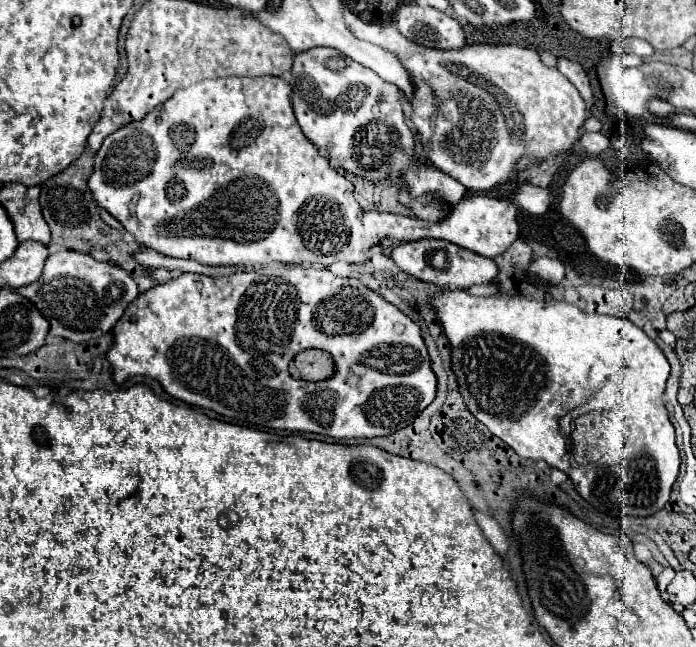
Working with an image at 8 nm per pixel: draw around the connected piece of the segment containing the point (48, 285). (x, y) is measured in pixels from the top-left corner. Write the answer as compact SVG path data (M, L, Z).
M77 250L51 254L39 284L29 284L17 290L43 312L51 324L51 334L73 342L87 342L107 334L123 316L129 302L137 298L137 284L127 270L111 262L97 262L93 256Z

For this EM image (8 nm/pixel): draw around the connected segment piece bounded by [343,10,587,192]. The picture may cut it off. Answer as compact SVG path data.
M345 10L343 16L347 28L357 38L395 52L411 72L415 80L411 120L421 136L427 158L433 166L459 180L467 190L483 192L499 182L507 182L515 172L515 162L523 154L545 160L549 154L569 152L579 140L579 128L587 118L587 106L577 88L557 68L547 68L535 50L505 44L473 44L459 52L431 50L409 42L393 24L365 24L349 10Z

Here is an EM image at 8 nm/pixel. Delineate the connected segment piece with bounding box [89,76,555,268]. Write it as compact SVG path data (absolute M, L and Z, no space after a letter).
M277 76L217 78L177 90L143 120L131 122L105 138L95 154L95 172L89 178L89 184L91 192L95 192L95 202L113 214L125 230L147 248L173 258L191 258L209 266L229 264L249 268L267 266L269 262L327 266L343 260L361 264L389 246L421 238L441 238L481 256L495 258L517 240L519 210L545 214L555 202L549 188L525 182L513 198L467 194L441 222L427 222L401 214L363 212L353 196L353 184L337 174L329 160L305 138L293 114L291 88Z

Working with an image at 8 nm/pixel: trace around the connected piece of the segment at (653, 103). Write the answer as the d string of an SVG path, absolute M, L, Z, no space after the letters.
M653 98L653 100L648 101L648 110L651 110L651 114L654 116L667 116L673 112L671 104L669 102L663 102L659 98Z

